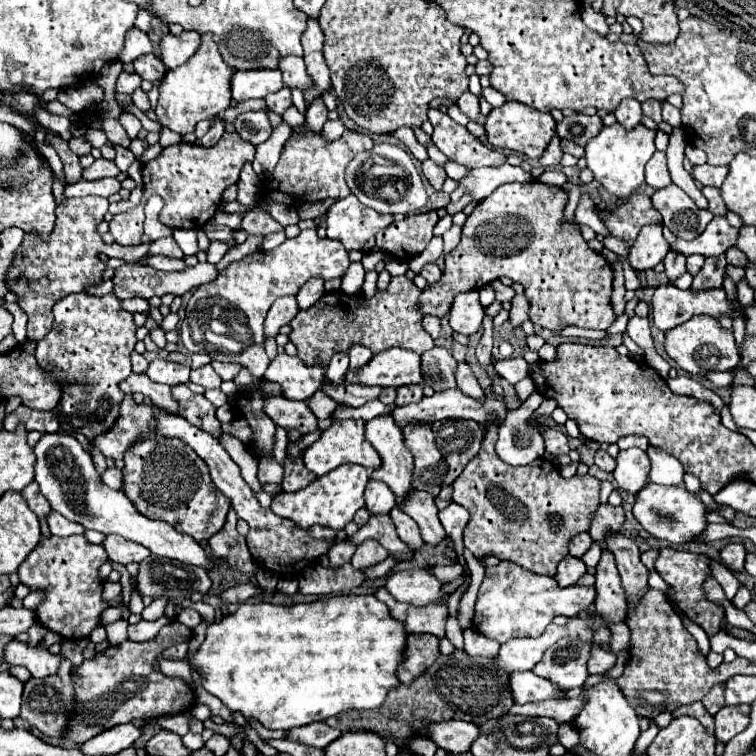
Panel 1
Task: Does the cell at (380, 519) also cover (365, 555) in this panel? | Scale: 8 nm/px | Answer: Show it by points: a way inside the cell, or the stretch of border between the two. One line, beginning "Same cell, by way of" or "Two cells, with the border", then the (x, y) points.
Two cells, with the border (357, 545), (360, 545), (368, 538), (374, 538), (374, 540), (377, 540), (386, 548), (389, 555)

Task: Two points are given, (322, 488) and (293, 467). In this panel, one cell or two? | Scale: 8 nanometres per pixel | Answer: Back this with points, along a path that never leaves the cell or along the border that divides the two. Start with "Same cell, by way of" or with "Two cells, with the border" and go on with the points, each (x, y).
Two cells, with the border (281, 491), (298, 492), (298, 490), (306, 488), (306, 486), (309, 486), (312, 482), (314, 482), (314, 480), (317, 480), (319, 477)

